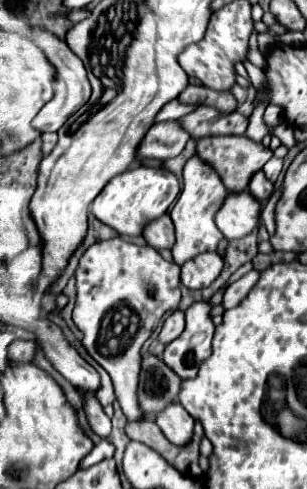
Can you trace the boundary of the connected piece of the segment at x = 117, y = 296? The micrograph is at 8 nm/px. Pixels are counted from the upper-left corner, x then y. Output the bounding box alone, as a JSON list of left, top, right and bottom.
[73,236,179,420]

